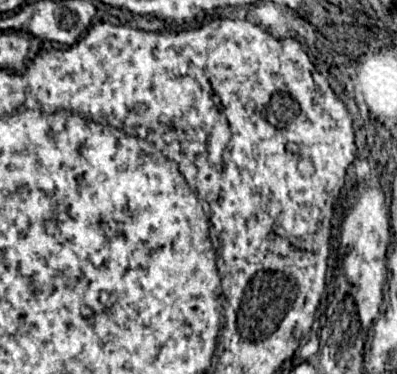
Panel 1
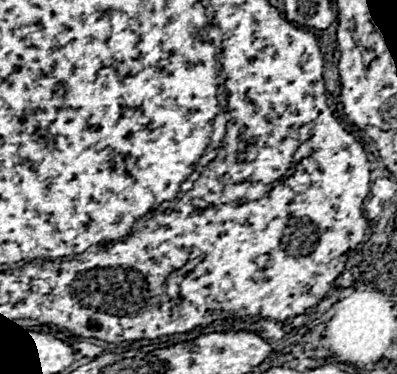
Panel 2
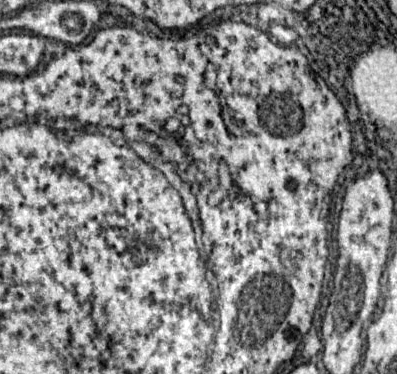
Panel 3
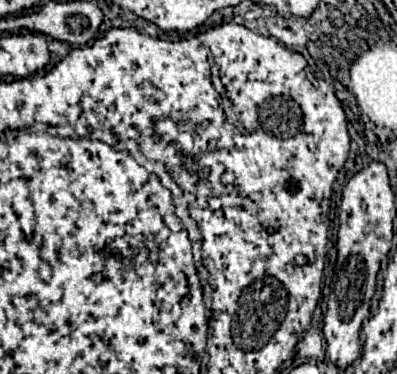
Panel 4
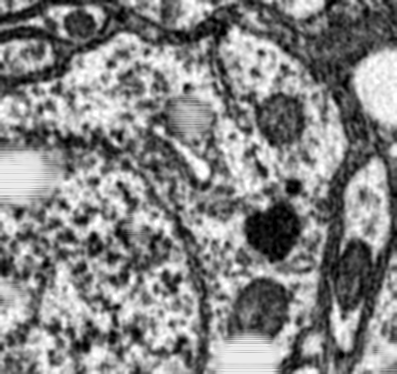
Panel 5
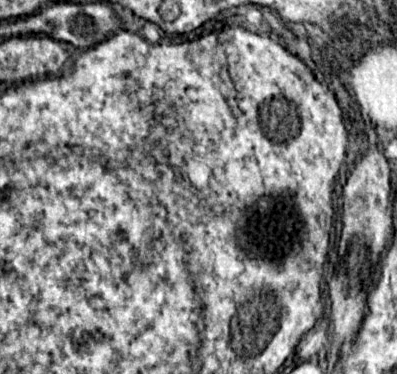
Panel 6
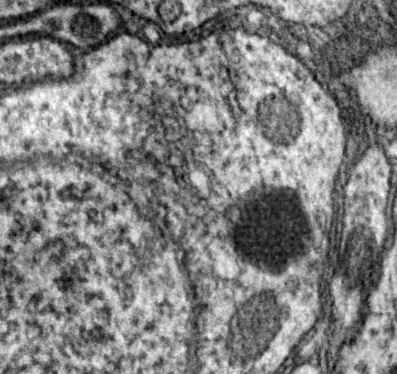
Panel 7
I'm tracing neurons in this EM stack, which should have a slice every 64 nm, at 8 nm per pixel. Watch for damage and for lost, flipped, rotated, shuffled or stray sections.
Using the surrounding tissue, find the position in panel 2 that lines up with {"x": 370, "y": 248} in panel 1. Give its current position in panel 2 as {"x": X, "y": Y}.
{"x": 204, "y": 369}

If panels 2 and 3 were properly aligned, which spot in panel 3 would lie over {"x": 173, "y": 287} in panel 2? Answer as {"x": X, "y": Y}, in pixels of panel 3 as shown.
{"x": 283, "y": 247}

